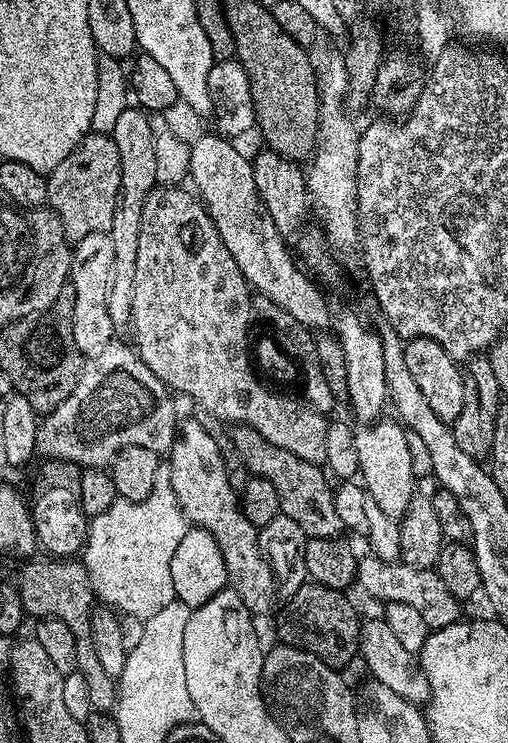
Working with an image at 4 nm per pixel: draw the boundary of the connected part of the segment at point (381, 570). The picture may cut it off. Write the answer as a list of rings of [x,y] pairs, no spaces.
[[[365,554],[359,557],[356,570],[355,583],[368,596],[376,600],[384,600],[388,604],[405,604],[414,606],[418,614],[422,614],[426,626],[430,630],[445,628],[461,619],[461,601],[446,586],[446,582],[440,580],[439,574],[431,568],[415,568],[403,562],[392,563],[383,561],[373,554]]]

